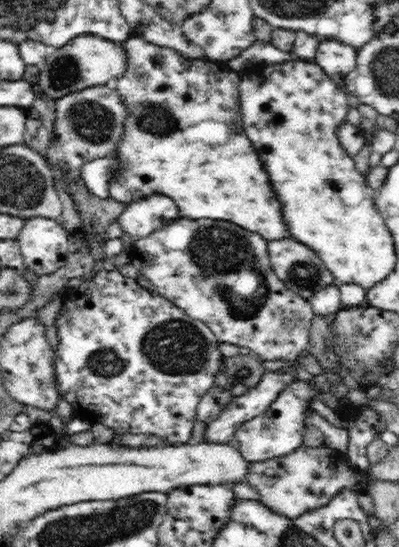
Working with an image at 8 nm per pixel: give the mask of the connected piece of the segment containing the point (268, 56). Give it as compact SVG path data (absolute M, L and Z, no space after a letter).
M256 40L249 48L243 50L242 55L229 61L229 67L235 72L240 72L247 64L275 64L293 61L296 58L289 52L273 46L270 42Z

